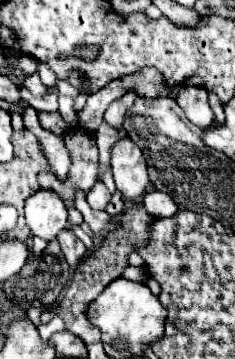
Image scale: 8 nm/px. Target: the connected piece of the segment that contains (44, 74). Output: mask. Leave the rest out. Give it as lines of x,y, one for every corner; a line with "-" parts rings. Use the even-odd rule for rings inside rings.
35,60
35,64
39,66
39,76
41,76
41,80
43,80
43,84
47,86
47,88
52,89
56,87
56,75
49,68
49,64
47,62
39,62
39,60

